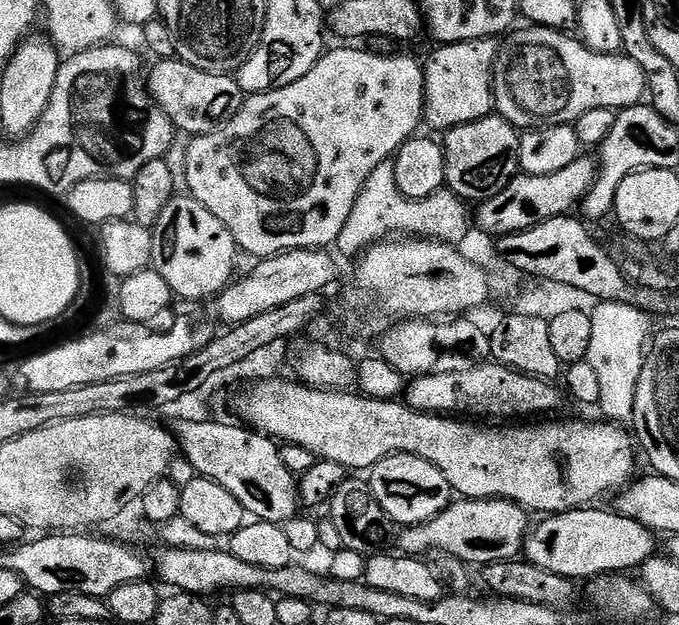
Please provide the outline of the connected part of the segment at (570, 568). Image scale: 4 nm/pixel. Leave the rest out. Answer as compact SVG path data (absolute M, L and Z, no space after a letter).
M600 506L574 508L570 512L557 512L543 517L540 525L531 529L530 535L524 541L523 555L529 564L542 566L542 570L550 570L559 576L569 578L595 578L605 574L624 574L629 570L639 569L657 551L657 537L646 526L642 526L630 516L619 511L603 512Z

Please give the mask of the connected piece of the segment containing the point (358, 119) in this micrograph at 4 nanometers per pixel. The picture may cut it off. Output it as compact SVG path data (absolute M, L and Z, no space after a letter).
M360 46L340 47L344 48L336 48L333 52L332 49L325 51L310 70L310 74L298 78L298 82L245 99L242 110L229 124L224 124L205 136L193 136L189 139L186 150L187 191L195 200L202 202L202 206L206 206L206 210L210 210L210 214L214 214L214 218L218 218L218 222L226 226L226 230L230 230L230 234L236 239L237 249L241 253L249 252L252 258L277 256L299 248L327 249L335 245L370 174L374 174L378 166L389 163L398 149L417 135L416 127L421 127L424 118L424 70L421 61L411 60L408 56L379 56L376 52L363 52L360 49L363 47Z

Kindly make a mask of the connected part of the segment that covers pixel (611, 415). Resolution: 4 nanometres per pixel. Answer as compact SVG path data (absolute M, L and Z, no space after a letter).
M605 300L595 305L590 315L590 350L588 361L598 374L602 398L598 405L603 419L608 422L628 422L634 414L634 396L638 394L638 378L642 374L644 357L653 335L649 313L626 302Z

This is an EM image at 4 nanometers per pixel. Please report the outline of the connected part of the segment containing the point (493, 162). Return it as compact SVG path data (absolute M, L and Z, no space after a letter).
M495 114L448 129L442 140L447 191L453 192L465 202L483 202L492 200L494 194L502 194L513 178L521 175L518 158L520 137L521 133L513 124Z

